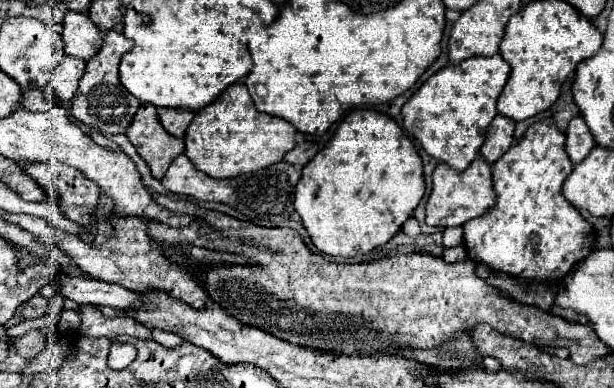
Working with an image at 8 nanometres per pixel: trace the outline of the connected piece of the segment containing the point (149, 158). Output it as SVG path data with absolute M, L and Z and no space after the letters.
M143 103L125 135L137 149L137 153L147 161L155 179L163 179L171 161L185 151L183 139L171 137L159 123L157 111L153 105Z

